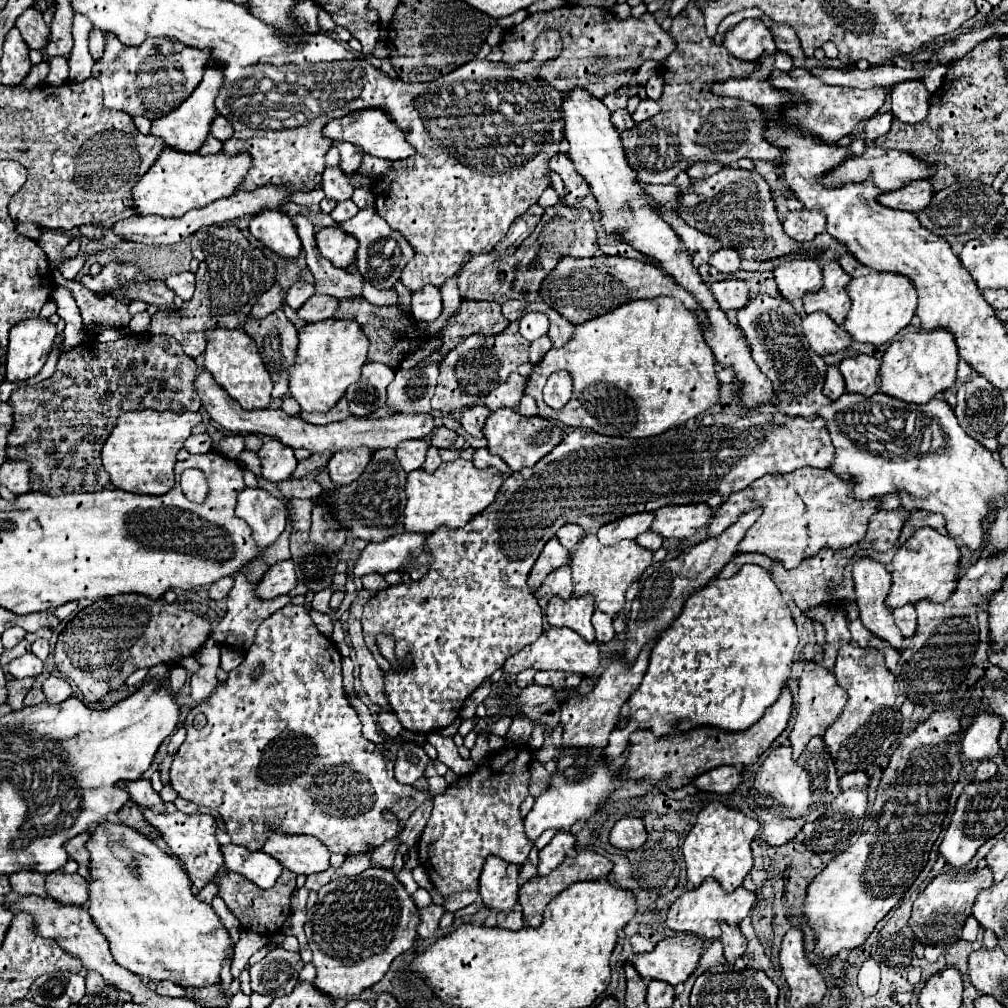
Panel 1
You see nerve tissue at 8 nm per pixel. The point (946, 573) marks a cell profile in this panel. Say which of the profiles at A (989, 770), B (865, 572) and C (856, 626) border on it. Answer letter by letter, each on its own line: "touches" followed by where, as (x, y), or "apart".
A: apart
B: touches (890, 589)
C: apart

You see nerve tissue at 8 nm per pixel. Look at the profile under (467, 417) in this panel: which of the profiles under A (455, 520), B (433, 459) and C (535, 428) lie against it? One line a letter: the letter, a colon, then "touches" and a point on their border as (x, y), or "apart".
A: apart
B: apart
C: touches (484, 424)

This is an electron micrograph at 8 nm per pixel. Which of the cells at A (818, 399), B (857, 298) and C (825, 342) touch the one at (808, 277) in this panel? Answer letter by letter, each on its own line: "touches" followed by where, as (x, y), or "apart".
A: touches (788, 300)
B: apart
C: apart

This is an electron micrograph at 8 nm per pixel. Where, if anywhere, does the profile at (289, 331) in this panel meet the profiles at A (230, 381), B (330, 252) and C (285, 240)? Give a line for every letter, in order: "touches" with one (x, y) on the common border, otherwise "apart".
A: touches (262, 359)
B: apart
C: apart

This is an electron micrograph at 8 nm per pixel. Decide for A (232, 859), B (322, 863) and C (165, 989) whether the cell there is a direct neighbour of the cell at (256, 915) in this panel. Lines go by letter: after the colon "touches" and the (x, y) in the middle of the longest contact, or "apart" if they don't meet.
A: touches (251, 881)
B: touches (290, 871)
C: apart

